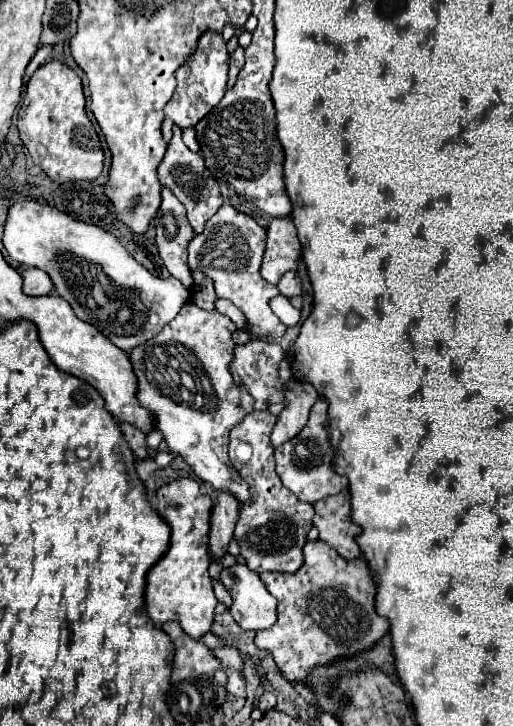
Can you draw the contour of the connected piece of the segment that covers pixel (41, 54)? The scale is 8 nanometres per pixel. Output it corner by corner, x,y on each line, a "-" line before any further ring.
52,45
40,46
36,54
34,55
33,59
27,66
27,71
25,71
25,77
23,77
23,87
27,85
27,81
31,79
31,75
33,75
33,73
38,69
38,67
49,59
52,50
53,50

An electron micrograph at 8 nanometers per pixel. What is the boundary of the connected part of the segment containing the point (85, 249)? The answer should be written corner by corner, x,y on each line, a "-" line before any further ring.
33,199
19,201
9,209
3,247
17,263
43,269
51,277
55,291
69,301
75,315
95,325
127,353
147,339
157,337
191,299
181,281
151,275
111,233
97,225
75,221
67,213

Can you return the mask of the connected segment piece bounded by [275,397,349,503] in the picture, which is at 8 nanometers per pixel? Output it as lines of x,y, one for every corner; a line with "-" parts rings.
323,397
317,399
317,403
311,407
311,415
307,425
301,429
301,433
281,447
275,449
275,459
277,459
277,473
287,489
291,489
297,499
305,503
317,503
323,497
337,495
347,489
349,481
345,475
335,473
333,461
335,461
335,449
329,441
329,433
325,429
327,423
327,401

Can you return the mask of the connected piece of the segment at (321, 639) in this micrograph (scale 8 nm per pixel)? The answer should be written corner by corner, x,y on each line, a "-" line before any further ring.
307,541
303,555
305,555
305,563
293,575
261,573
261,581
279,601
279,607
277,607
279,617
271,629
257,631
255,645
259,649
267,649
273,655
273,661
281,671
283,679
287,679
289,683
297,681
307,685
307,677
315,667
331,665
339,659
347,659
375,647
377,641
381,641
383,635
389,633
389,621
377,615
375,611
375,593
377,593
375,583
373,583
369,565
361,557
353,561
345,561
343,557
337,555
337,551
333,551
327,543
321,543
321,541
317,543

